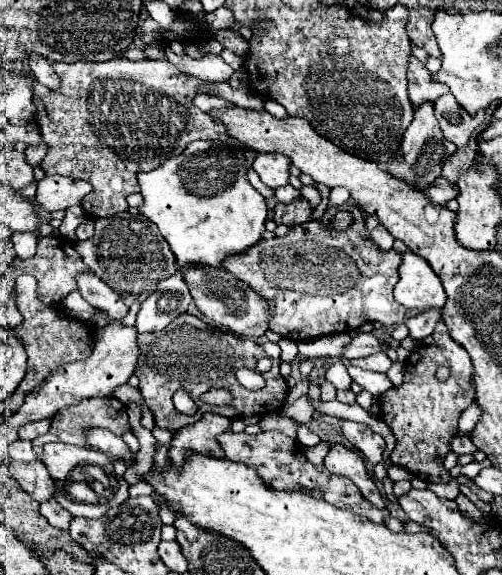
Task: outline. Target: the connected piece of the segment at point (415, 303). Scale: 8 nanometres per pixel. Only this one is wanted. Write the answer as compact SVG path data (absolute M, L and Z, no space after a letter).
M409 250L403 254L399 282L393 292L399 304L419 312L443 308L445 304L445 290L441 288L439 276L429 268L427 260L421 260L421 256L415 256Z

